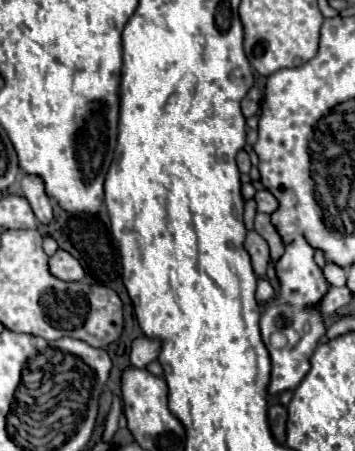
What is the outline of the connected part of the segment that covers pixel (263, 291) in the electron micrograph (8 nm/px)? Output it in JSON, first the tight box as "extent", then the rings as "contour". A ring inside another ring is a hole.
{"extent":[256,278,274,304],"contour":[[[258,278],[258,288],[256,288],[256,300],[262,304],[266,304],[268,300],[272,300],[274,296],[274,288],[270,286],[270,282],[266,278]]]}

